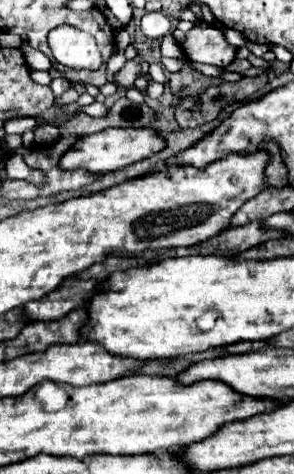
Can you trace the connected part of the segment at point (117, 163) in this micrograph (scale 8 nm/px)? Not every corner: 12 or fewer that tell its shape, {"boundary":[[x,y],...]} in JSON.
{"boundary":[[108,128],[78,138],[62,170],[112,172],[152,156],[150,128]]}

